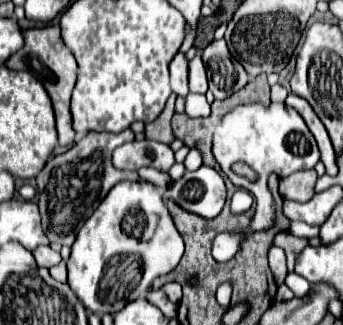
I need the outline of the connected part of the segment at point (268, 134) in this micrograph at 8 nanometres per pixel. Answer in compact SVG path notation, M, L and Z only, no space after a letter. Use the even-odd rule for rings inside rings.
M247 103L247 105L237 105L229 113L225 113L213 133L213 157L221 165L221 171L229 177L229 181L239 187L249 191L255 197L257 209L251 217L249 223L249 233L253 231L267 231L275 225L275 201L271 197L271 191L267 187L267 179L271 173L276 173L279 177L291 175L299 169L313 169L315 163L319 161L319 149L317 143L307 129L303 117L287 107L285 103ZM235 161L245 161L249 167L253 167L259 173L259 179L247 181L231 171L231 165Z

